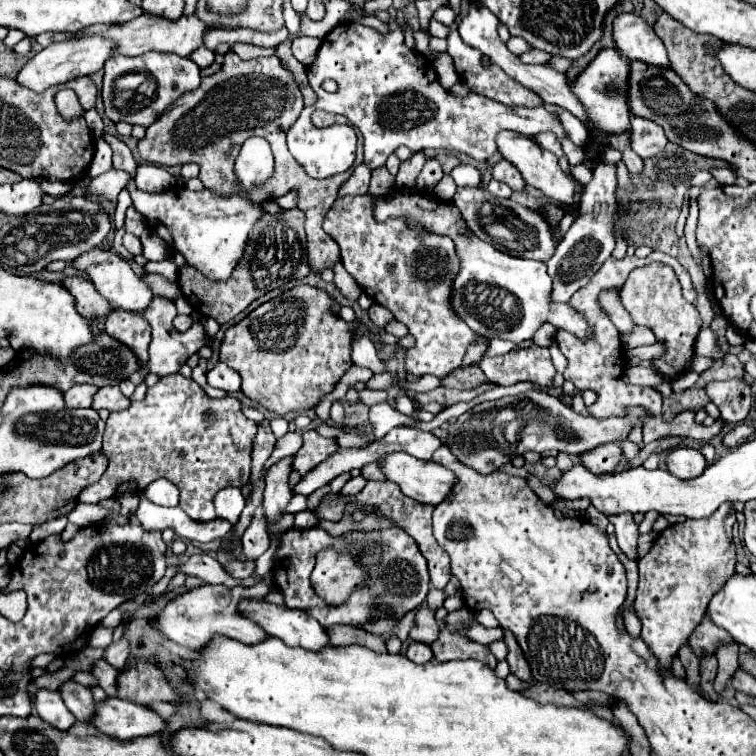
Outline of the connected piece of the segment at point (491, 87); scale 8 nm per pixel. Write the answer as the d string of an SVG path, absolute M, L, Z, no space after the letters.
M451 30L451 32L449 32L447 44L449 44L447 52L449 52L451 58L453 58L455 68L457 68L459 76L461 76L461 80L463 80L475 94L493 98L493 100L503 102L503 104L507 104L507 106L513 106L513 104L519 104L519 106L541 106L541 104L543 104L543 100L541 100L537 94L533 94L531 90L523 88L519 82L511 80L499 66L491 64L491 68L483 68L483 66L481 66L481 56L483 56L483 54L479 54L479 50L475 50L473 46L467 46L467 44L459 38L457 30Z

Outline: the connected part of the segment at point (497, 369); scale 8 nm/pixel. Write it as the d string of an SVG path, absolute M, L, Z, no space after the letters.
M529 346L521 352L509 352L495 358L483 358L479 362L487 380L509 386L521 380L529 380L541 386L551 386L555 378L555 368L549 358L549 348Z

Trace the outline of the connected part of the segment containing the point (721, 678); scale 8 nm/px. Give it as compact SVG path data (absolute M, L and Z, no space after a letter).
M733 642L733 646L723 646L717 654L719 660L719 670L717 670L717 678L715 678L715 692L721 694L729 682L729 678L735 674L735 670L739 668L739 660L737 660L737 644Z

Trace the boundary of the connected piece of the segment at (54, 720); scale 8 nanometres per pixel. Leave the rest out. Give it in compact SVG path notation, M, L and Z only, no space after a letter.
M39 688L35 694L35 710L37 710L39 718L43 718L47 724L51 724L59 730L67 730L75 722L75 716L67 710L67 706L63 704L63 698L59 696L57 690Z

